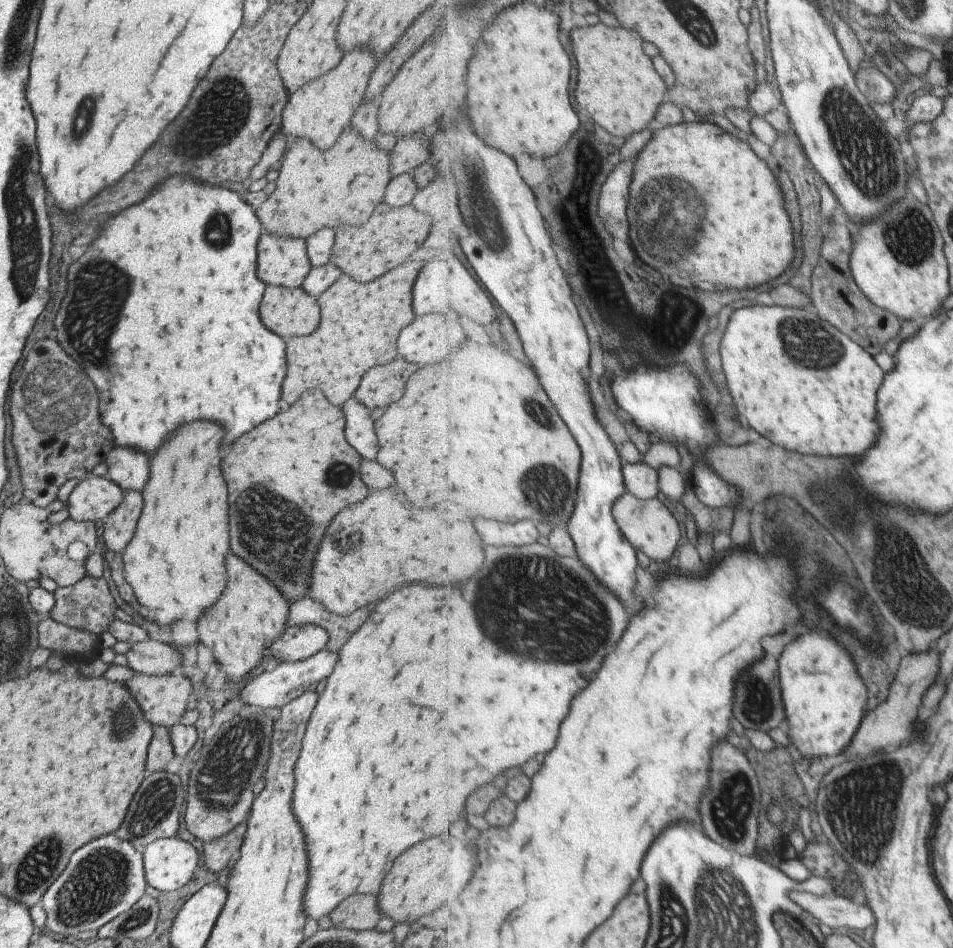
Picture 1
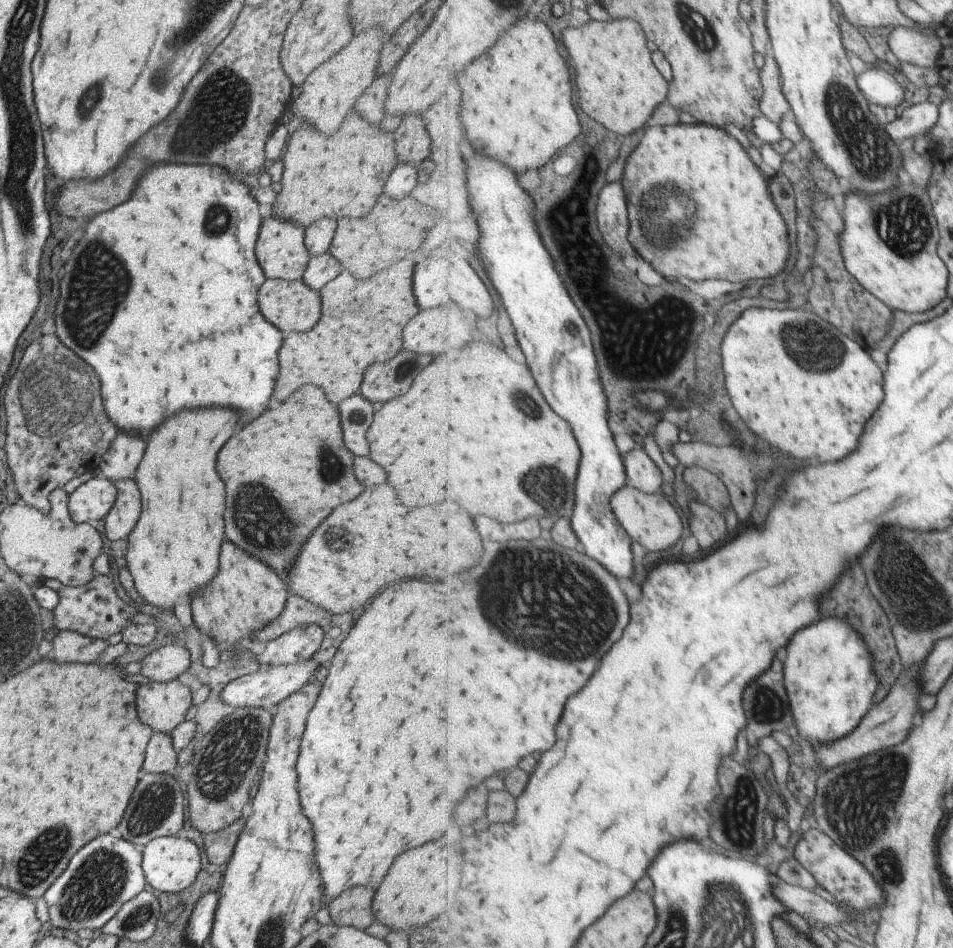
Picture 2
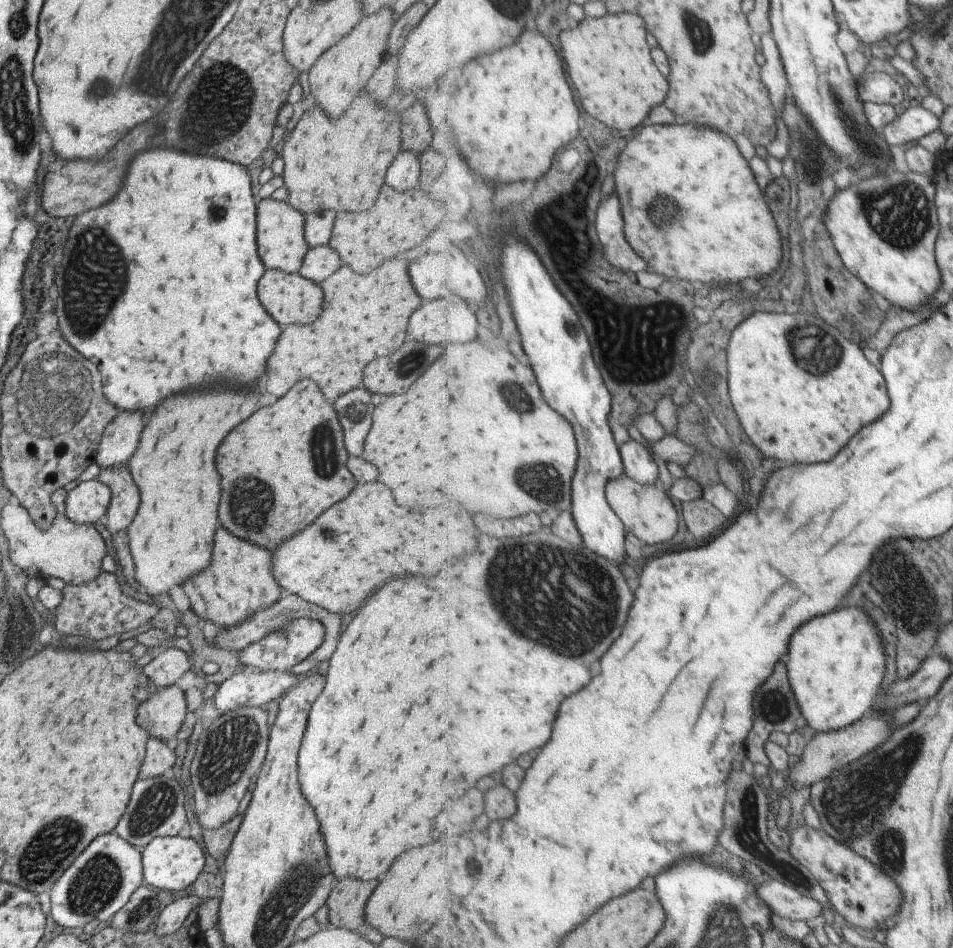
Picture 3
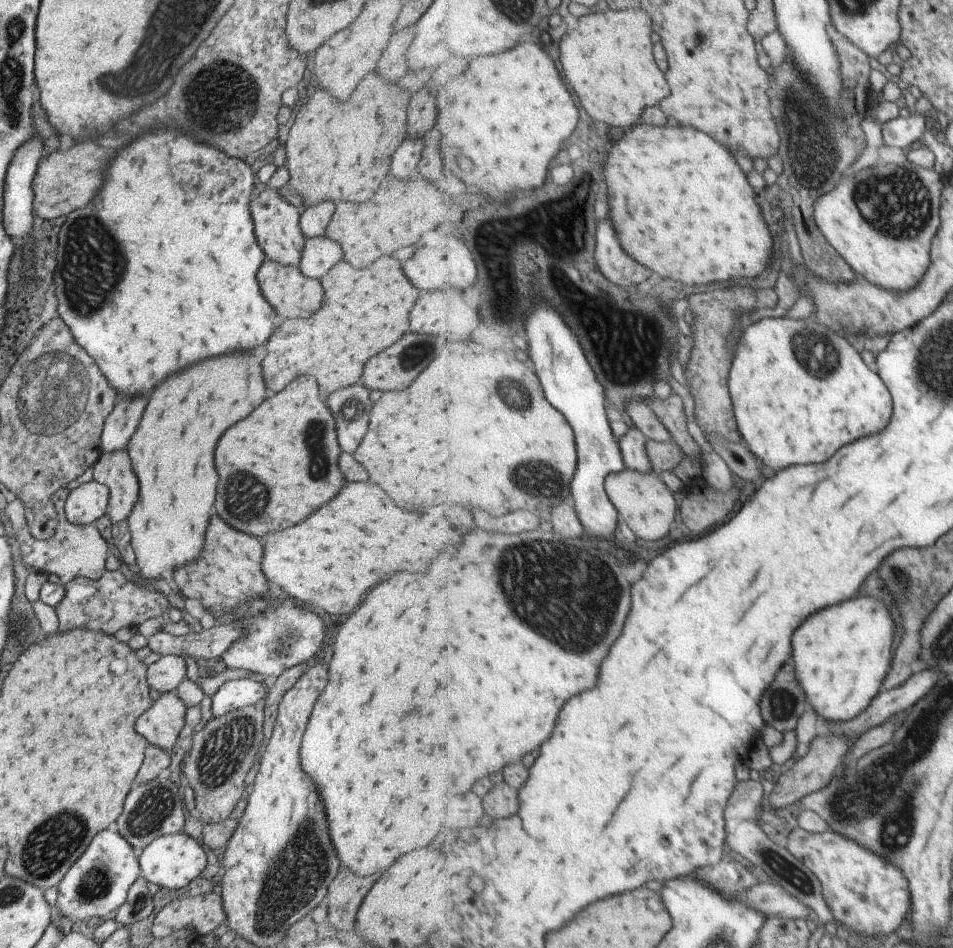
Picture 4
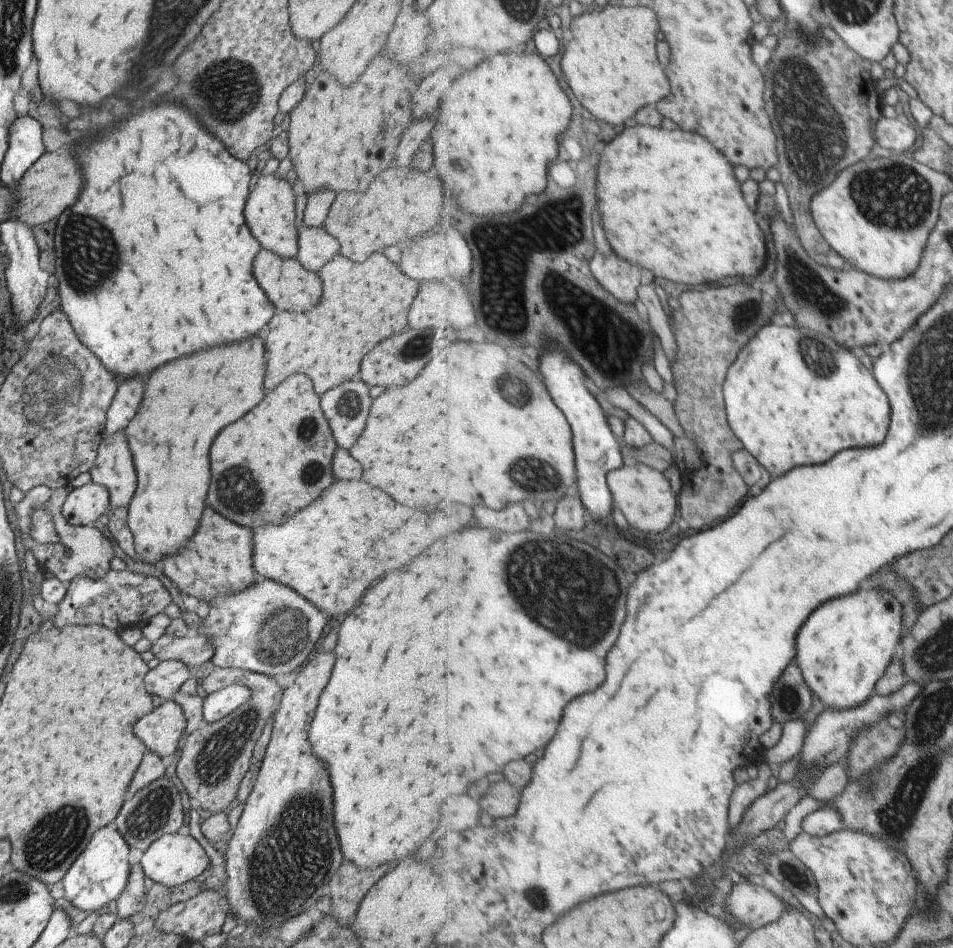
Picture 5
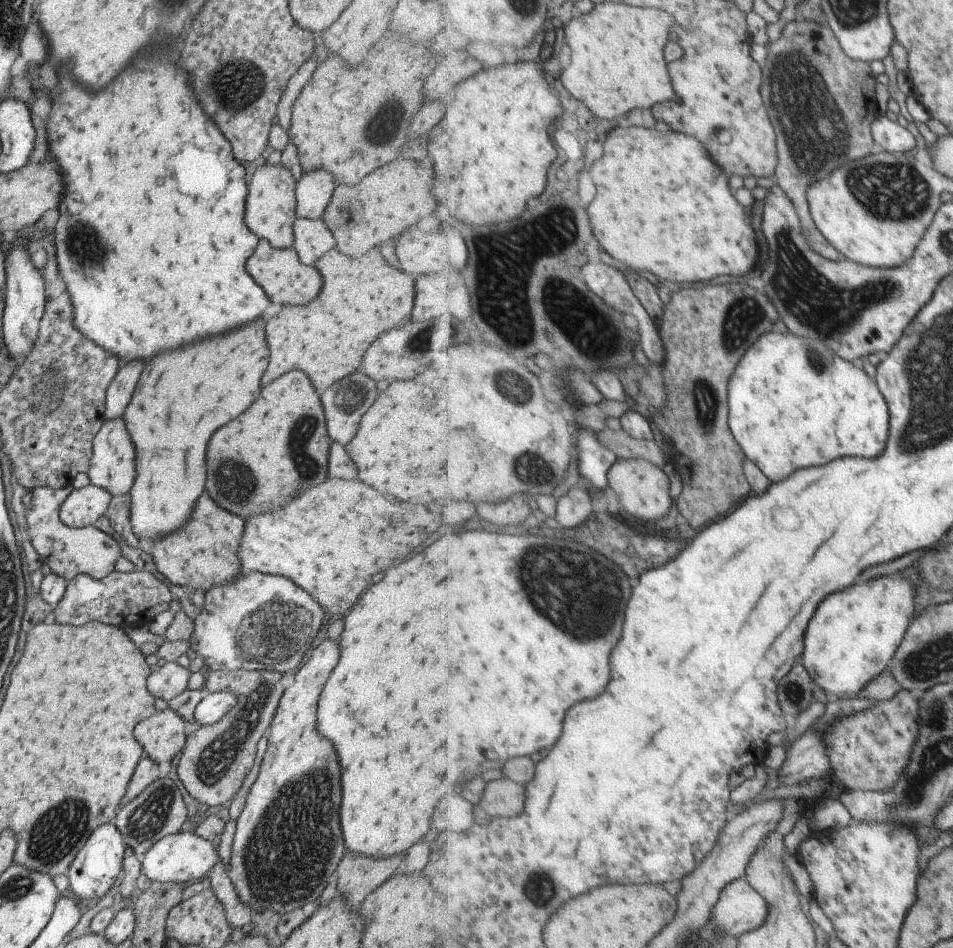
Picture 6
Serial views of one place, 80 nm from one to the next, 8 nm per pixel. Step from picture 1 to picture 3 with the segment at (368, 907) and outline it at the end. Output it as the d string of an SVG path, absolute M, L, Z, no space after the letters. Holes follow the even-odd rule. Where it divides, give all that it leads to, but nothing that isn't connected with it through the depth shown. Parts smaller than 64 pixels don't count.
M336 879L326 901L328 920L337 929L355 930L364 924L364 908L379 880Z

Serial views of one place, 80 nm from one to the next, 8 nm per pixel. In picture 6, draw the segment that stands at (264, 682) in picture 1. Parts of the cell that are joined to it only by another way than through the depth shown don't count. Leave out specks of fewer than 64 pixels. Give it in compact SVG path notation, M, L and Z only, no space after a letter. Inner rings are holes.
M227 691L204 692L192 710L192 725L207 726L217 722L234 704L236 695Z

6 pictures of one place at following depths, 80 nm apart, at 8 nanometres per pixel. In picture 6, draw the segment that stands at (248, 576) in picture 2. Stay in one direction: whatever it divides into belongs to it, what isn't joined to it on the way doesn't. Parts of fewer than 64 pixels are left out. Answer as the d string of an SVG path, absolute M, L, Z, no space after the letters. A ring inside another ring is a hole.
M203 492L195 500L193 518L171 532L161 536L153 542L151 563L155 565L155 572L163 574L171 584L181 585L185 590L199 590L205 592L213 585L220 585L223 581L230 581L241 572L239 559L236 555L239 539L243 530L243 520L235 514L223 512L209 496Z

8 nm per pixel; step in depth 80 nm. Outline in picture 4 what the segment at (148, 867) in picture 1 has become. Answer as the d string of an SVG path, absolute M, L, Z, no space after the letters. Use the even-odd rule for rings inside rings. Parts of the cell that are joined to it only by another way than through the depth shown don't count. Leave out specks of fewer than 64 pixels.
M181 832L155 837L138 856L138 868L146 882L171 890L187 886L205 868L203 848L194 838Z

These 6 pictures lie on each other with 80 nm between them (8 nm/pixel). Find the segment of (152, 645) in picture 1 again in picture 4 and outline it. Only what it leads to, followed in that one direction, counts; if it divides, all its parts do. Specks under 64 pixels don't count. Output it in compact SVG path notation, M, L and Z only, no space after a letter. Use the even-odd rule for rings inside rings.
M177 655L161 656L155 663L146 666L148 688L160 695L175 692L185 676L185 663Z

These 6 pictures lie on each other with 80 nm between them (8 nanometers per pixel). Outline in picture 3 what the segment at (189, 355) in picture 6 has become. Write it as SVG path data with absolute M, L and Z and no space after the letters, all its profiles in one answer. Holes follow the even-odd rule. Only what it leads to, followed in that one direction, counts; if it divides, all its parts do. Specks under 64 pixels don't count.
M213 388L211 392L187 392L183 396L171 396L171 400L163 400L163 404L159 404L159 408L155 408L155 412L149 414L149 420L139 436L139 442L137 442L137 448L135 452L131 454L129 458L129 472L133 476L133 482L137 484L139 488L139 508L137 508L137 514L135 514L135 520L131 520L131 526L127 526L127 538L129 538L129 550L131 550L131 558L133 558L133 564L135 564L134 579L140 588L143 588L147 594L155 595L166 592L171 586L177 586L181 584L187 576L203 570L207 564L209 564L209 558L211 558L211 538L213 538L213 530L217 528L217 502L219 502L219 496L221 496L221 488L219 488L219 474L215 470L215 464L213 464L213 458L215 458L215 450L219 446L219 442L223 440L223 436L235 428L239 422L243 422L247 416L251 416L251 412L255 412L259 406L259 392L249 388L249 392L235 392L235 390L227 390L227 388Z

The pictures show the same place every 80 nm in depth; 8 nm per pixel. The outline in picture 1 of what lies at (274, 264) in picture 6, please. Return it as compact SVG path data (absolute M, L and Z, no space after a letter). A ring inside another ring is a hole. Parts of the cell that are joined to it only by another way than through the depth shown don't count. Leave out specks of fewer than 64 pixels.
M265 288L259 318L277 336L305 336L319 324L319 308L301 288Z

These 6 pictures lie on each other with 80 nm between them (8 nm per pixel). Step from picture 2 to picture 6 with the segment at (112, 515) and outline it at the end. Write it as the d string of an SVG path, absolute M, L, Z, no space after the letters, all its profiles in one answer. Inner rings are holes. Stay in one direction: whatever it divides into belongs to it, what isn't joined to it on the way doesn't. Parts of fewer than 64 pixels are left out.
M105 418L100 424L92 438L92 457L86 474L92 485L106 490L111 496L121 496L131 488L135 480L135 454L121 418Z

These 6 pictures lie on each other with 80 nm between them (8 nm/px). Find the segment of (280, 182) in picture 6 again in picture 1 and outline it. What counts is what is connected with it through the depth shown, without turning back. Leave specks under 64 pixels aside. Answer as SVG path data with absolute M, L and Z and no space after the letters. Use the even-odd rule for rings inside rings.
M261 233L256 242L257 276L263 282L279 286L301 286L309 260L305 256L306 244L297 237L273 236Z

